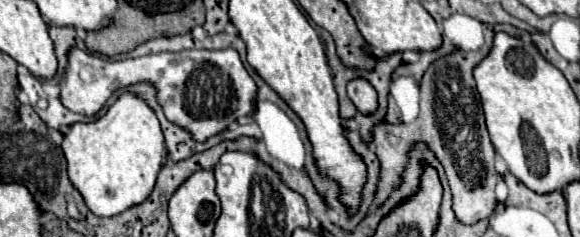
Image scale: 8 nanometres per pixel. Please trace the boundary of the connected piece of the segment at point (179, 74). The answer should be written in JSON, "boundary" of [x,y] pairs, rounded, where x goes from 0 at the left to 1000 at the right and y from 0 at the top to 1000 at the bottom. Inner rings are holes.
{"boundary":[[[126,207],[119,224],[116,333],[105,359],[105,426],[116,460],[164,494],[188,409],[212,367],[233,350],[260,350],[271,384],[271,426],[281,451],[284,494],[322,553],[329,586],[350,603],[391,544],[398,511],[412,494],[433,494],[440,477],[443,359],[426,308],[412,224],[405,207],[381,215],[309,215],[309,224],[271,224],[236,249],[174,249],[153,215]]]}

